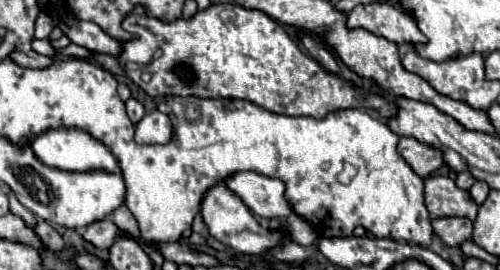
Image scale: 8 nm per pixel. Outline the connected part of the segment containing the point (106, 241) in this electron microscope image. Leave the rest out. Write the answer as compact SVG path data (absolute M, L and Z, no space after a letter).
M109 218L99 220L99 222L93 222L93 224L87 226L85 232L83 232L83 238L85 238L87 242L91 242L93 246L97 246L97 248L111 248L111 246L113 246L113 240L117 240L117 236L127 236L127 238L131 238L129 232L117 228Z

